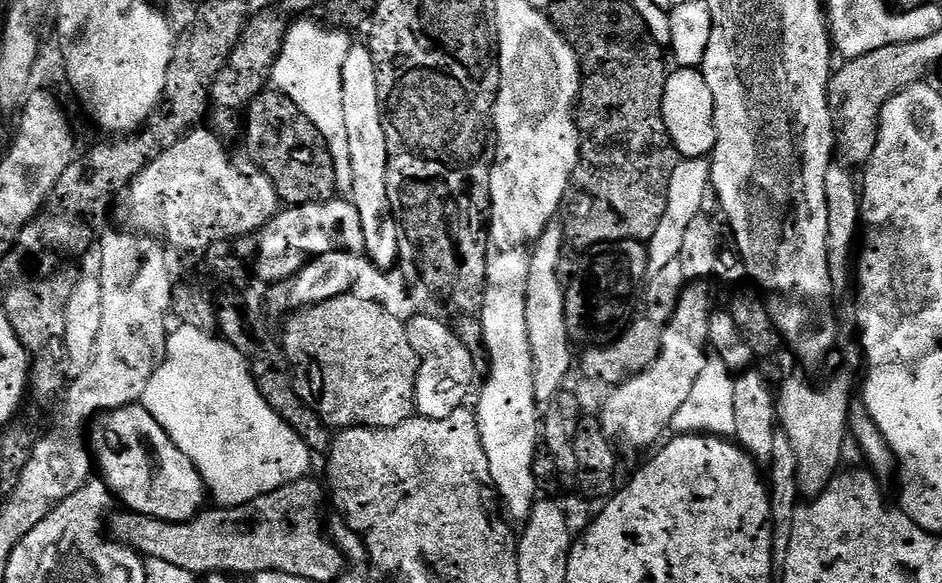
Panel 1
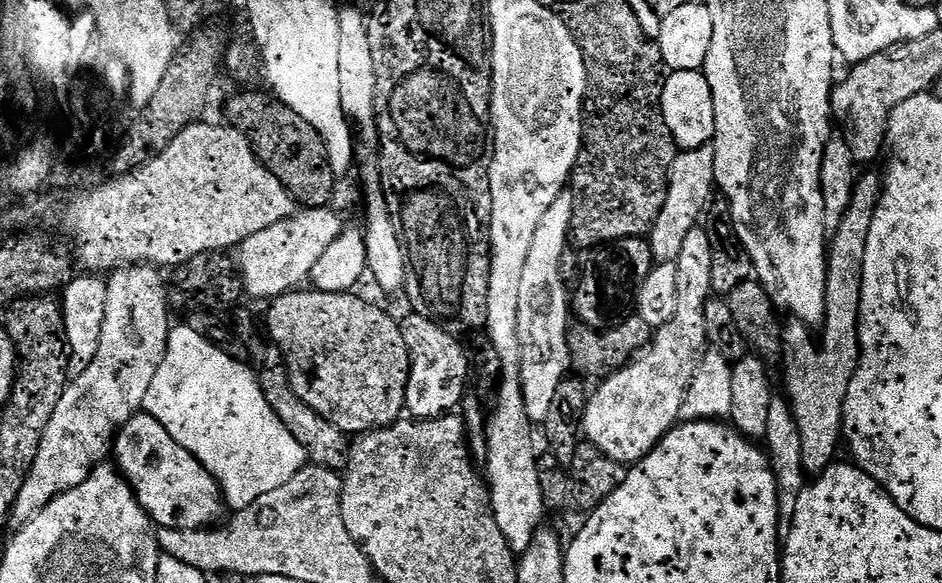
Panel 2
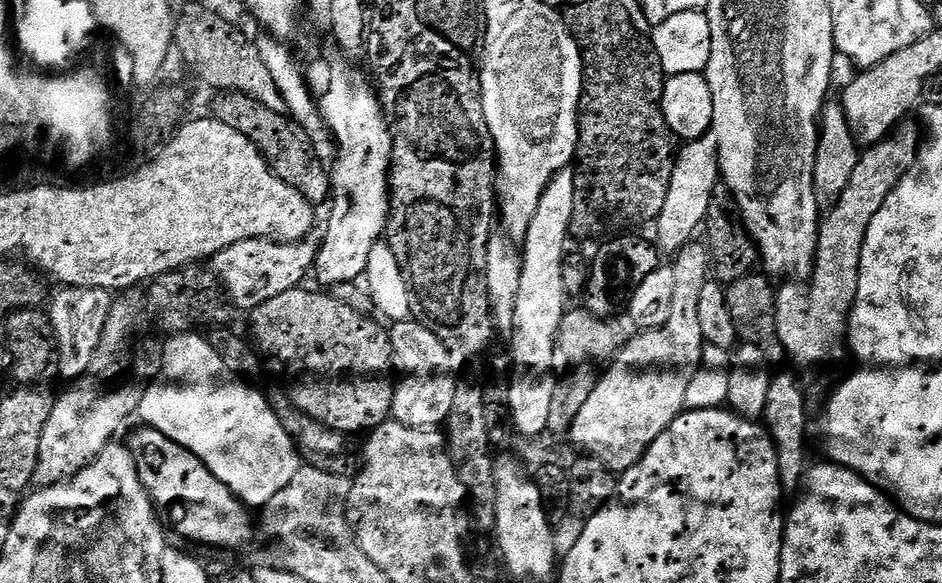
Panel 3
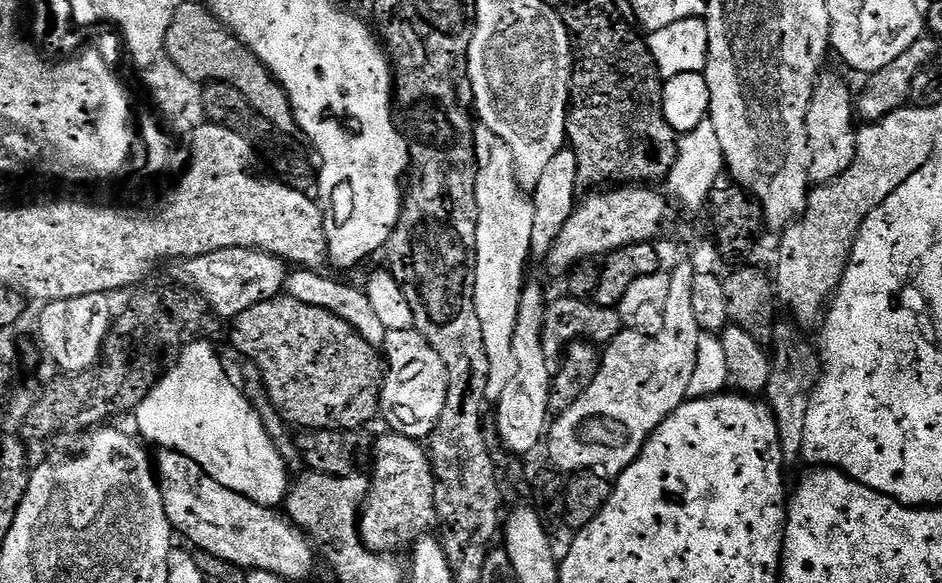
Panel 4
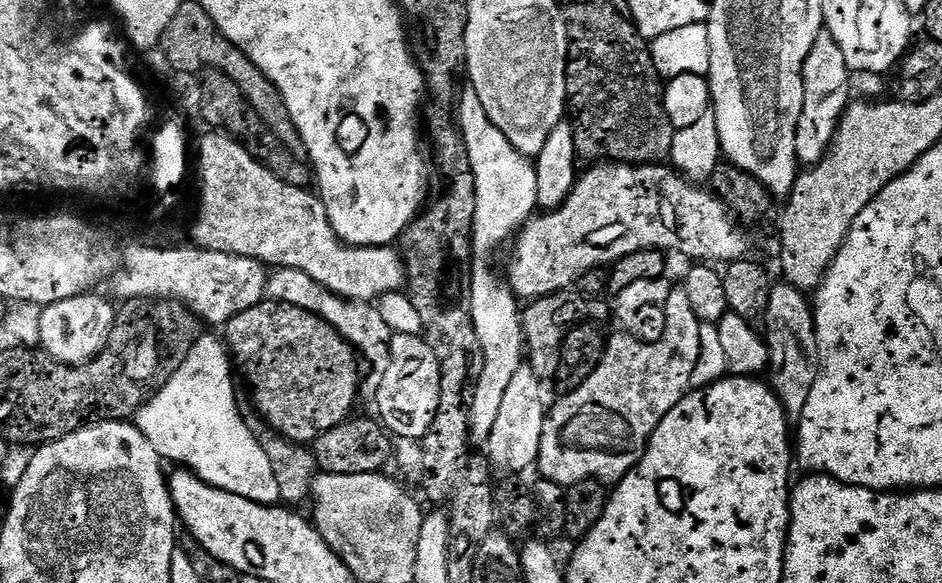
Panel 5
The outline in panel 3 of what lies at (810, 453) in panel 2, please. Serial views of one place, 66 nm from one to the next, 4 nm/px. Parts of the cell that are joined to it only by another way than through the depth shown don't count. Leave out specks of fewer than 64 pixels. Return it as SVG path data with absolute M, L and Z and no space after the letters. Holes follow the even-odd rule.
M905 123L897 127L887 138L877 144L865 147L860 154L858 166L854 166L854 174L850 174L850 182L846 182L846 190L823 213L816 247L816 261L812 264L812 274L807 283L784 282L779 285L776 294L776 325L778 338L784 348L787 359L797 364L795 367L816 368L819 364L832 364L846 356L846 333L848 331L848 316L858 294L858 278L860 277L860 262L862 246L866 242L866 230L870 230L870 222L874 222L874 214L882 210L882 202L898 186L905 172L916 163L917 155L922 147L922 132L919 127Z

